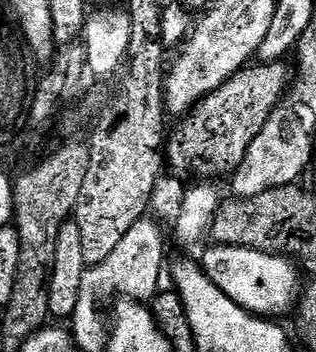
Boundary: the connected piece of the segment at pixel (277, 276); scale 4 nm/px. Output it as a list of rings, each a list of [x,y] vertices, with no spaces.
[[[213,245],[210,249],[202,261],[204,273],[221,292],[249,314],[276,316],[272,314],[284,314],[291,306],[293,309],[297,305],[300,278],[296,275],[297,267],[287,257],[246,247]]]

